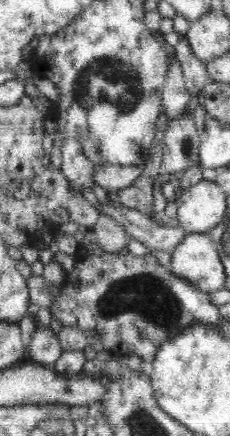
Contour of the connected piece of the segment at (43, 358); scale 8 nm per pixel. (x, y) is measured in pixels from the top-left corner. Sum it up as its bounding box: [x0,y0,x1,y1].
[27,326,62,367]

